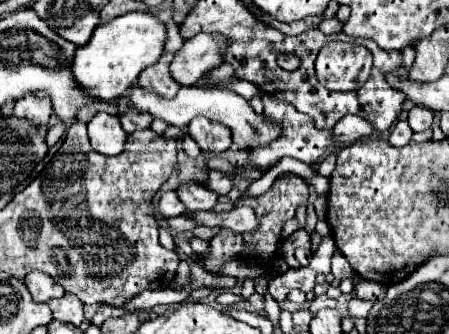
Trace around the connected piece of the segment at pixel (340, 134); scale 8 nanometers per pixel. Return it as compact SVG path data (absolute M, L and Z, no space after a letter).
M345 116L341 118L341 122L337 122L337 126L333 128L333 138L335 142L339 144L349 144L351 142L357 142L365 136L369 136L373 132L373 126L369 126L369 122L365 122L363 118L357 118L357 116Z

